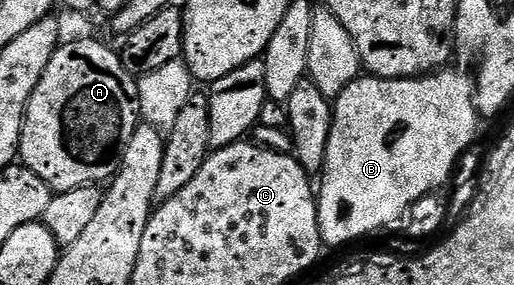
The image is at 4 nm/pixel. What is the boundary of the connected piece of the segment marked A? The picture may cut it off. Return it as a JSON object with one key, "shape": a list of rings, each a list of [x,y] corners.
{"shape":[[[77,39],[74,43],[62,42],[56,53],[51,57],[47,69],[43,69],[43,77],[39,77],[39,85],[35,85],[35,93],[31,93],[31,101],[25,110],[25,124],[21,130],[20,162],[24,166],[31,168],[54,193],[104,184],[116,175],[117,169],[121,165],[121,154],[125,151],[127,141],[131,141],[131,133],[135,133],[140,113],[141,106],[139,105],[137,79],[125,68],[120,54],[114,48],[112,51],[107,44],[100,43],[97,39]]]}

